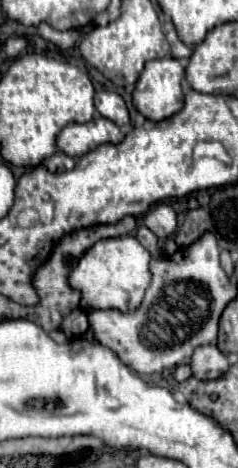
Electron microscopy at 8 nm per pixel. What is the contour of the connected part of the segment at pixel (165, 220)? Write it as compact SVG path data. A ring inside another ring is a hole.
M157 204L145 218L143 218L145 226L159 238L159 240L165 240L169 238L175 228L177 228L177 214L171 206L167 204Z

